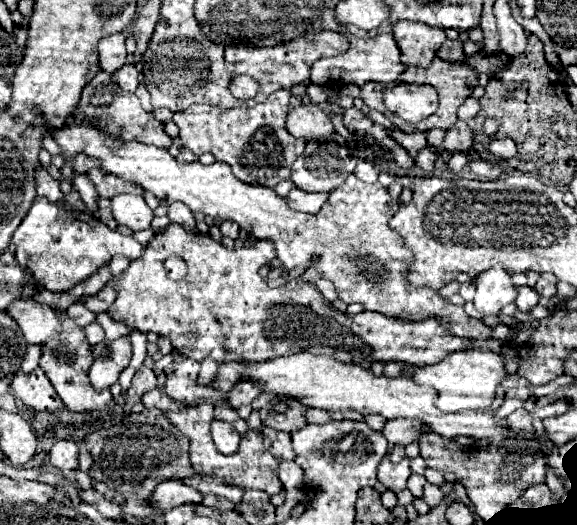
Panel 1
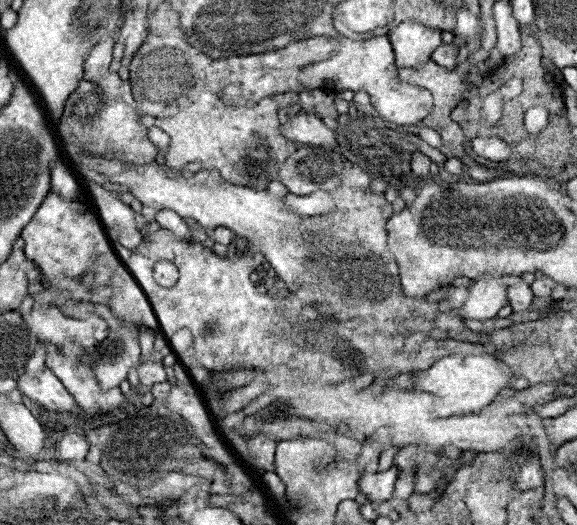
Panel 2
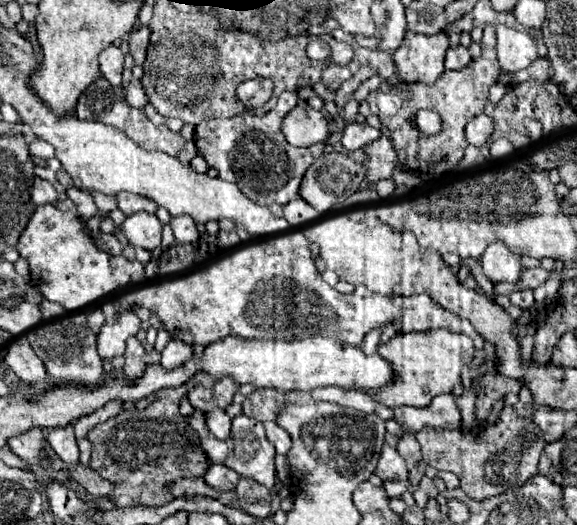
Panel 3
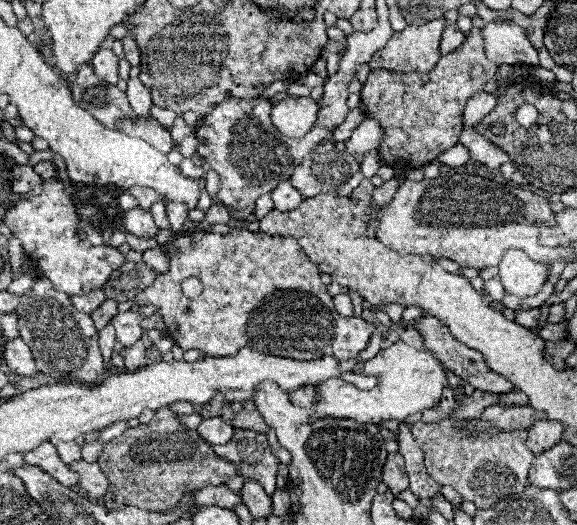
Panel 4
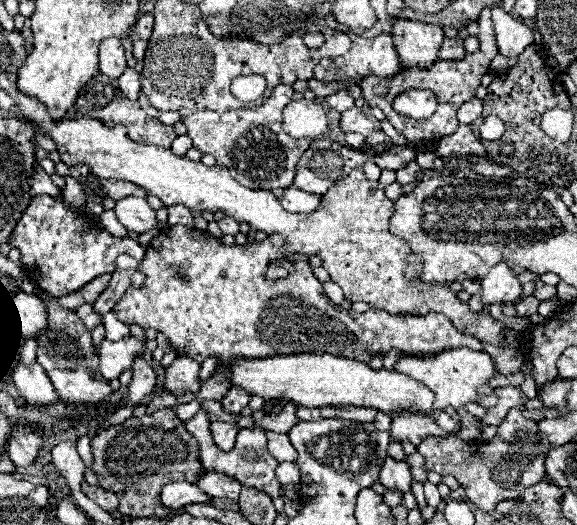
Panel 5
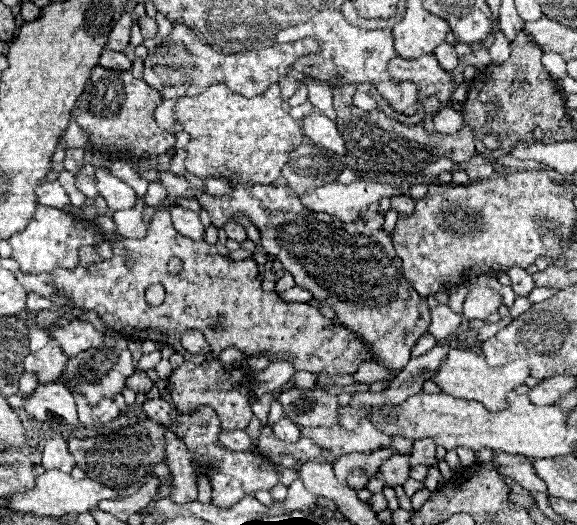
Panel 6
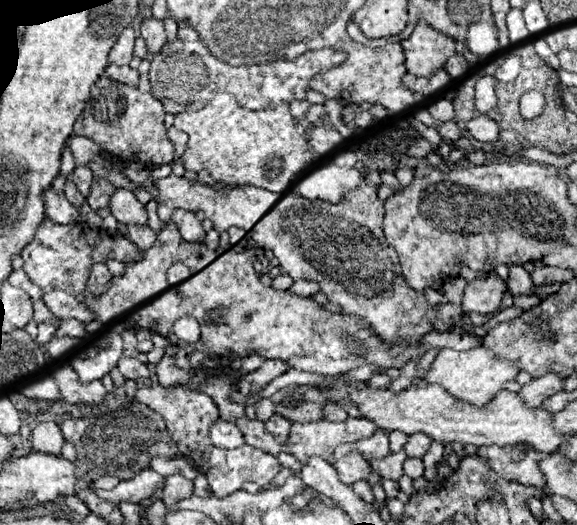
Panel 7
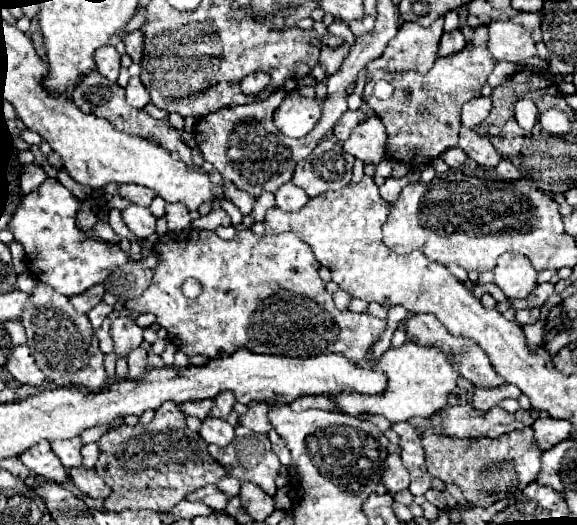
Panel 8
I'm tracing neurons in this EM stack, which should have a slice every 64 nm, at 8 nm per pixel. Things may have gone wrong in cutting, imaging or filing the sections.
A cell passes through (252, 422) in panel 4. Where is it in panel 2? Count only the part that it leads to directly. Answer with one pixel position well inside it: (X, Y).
(282, 423)

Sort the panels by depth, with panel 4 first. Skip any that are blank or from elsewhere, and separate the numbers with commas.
4, 8, 3, 5, 1, 2, 7, 6

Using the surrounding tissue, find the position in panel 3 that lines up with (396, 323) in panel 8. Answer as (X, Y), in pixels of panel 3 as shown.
(389, 307)

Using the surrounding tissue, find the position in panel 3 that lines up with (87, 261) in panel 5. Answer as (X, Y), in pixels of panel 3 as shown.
(93, 276)

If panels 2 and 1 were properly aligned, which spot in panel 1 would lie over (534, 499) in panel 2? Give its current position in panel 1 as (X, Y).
(537, 497)

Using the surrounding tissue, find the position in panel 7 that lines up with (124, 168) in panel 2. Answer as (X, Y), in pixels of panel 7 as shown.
(143, 167)

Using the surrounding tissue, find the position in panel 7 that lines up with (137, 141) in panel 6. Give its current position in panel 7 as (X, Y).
(142, 149)

